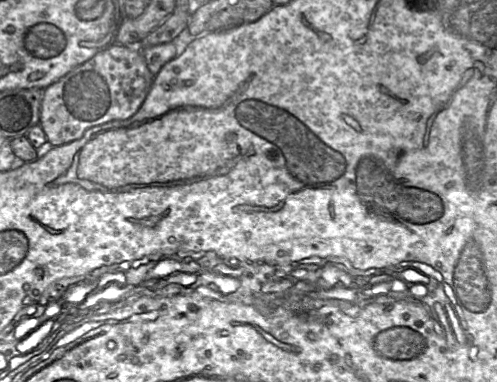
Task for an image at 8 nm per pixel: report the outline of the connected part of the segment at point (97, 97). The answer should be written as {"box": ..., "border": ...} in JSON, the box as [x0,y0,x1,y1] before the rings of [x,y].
{"box":[39,44,154,146],"border":[[[111,44],[43,90],[39,125],[47,141],[59,146],[80,139],[92,126],[130,118],[142,105],[154,77],[139,47]]]}

